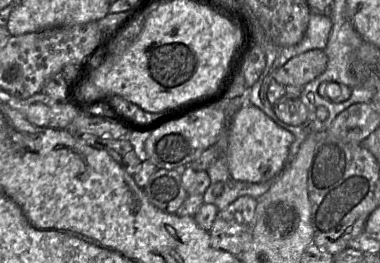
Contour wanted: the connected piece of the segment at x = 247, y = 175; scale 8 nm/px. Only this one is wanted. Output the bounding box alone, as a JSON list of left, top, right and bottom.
[227,104,294,183]

